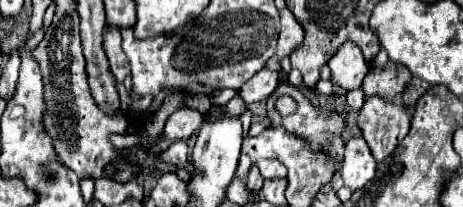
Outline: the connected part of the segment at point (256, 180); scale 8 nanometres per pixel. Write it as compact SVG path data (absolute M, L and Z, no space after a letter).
M253 165L253 167L251 167L251 171L249 171L247 187L249 187L251 191L261 191L261 187L263 187L263 177L261 177L261 173L259 173L257 165Z

